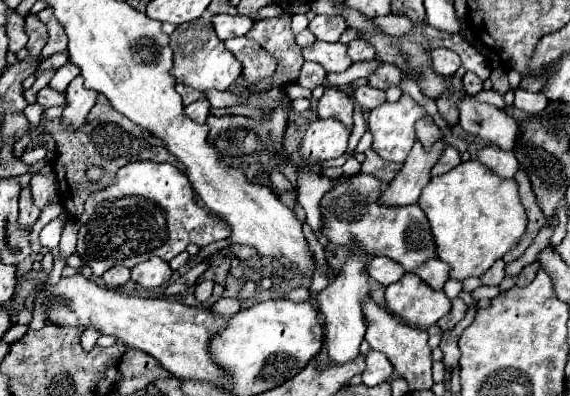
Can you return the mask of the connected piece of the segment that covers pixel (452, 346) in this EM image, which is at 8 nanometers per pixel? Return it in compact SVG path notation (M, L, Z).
M473 300L473 306L469 308L467 316L465 316L451 332L443 332L443 336L441 336L439 348L441 348L443 354L445 354L443 364L447 364L449 368L455 368L457 362L459 362L459 336L461 336L461 332L463 332L465 328L469 328L469 324L473 324L475 314L477 314L477 302Z

